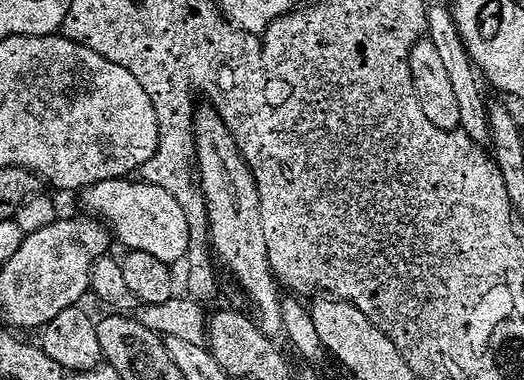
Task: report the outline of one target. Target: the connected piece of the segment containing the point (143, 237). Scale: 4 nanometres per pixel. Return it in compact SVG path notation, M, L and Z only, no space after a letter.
M133 178L100 180L80 189L81 204L86 213L100 218L111 229L112 235L125 250L143 250L166 262L179 261L186 255L190 240L188 219L183 209L160 186L138 182Z

